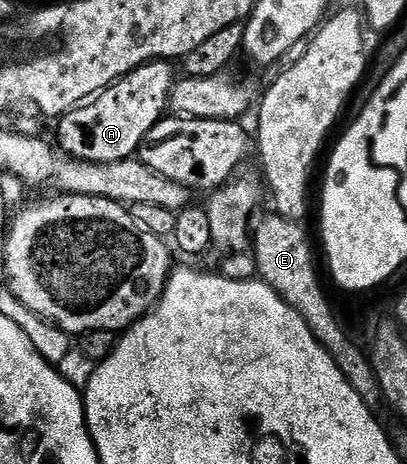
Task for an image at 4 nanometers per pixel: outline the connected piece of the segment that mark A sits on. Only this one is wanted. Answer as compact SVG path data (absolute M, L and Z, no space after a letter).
M168 60L148 62L113 82L91 100L59 115L55 138L59 149L83 162L117 162L133 157L146 132L165 117L174 81L172 66Z

